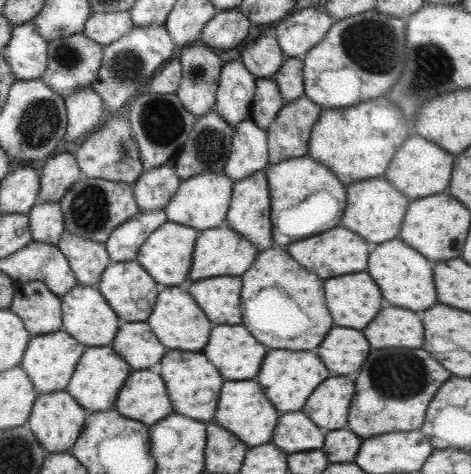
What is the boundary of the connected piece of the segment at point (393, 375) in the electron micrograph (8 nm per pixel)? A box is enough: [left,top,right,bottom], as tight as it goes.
[349,348,451,439]

